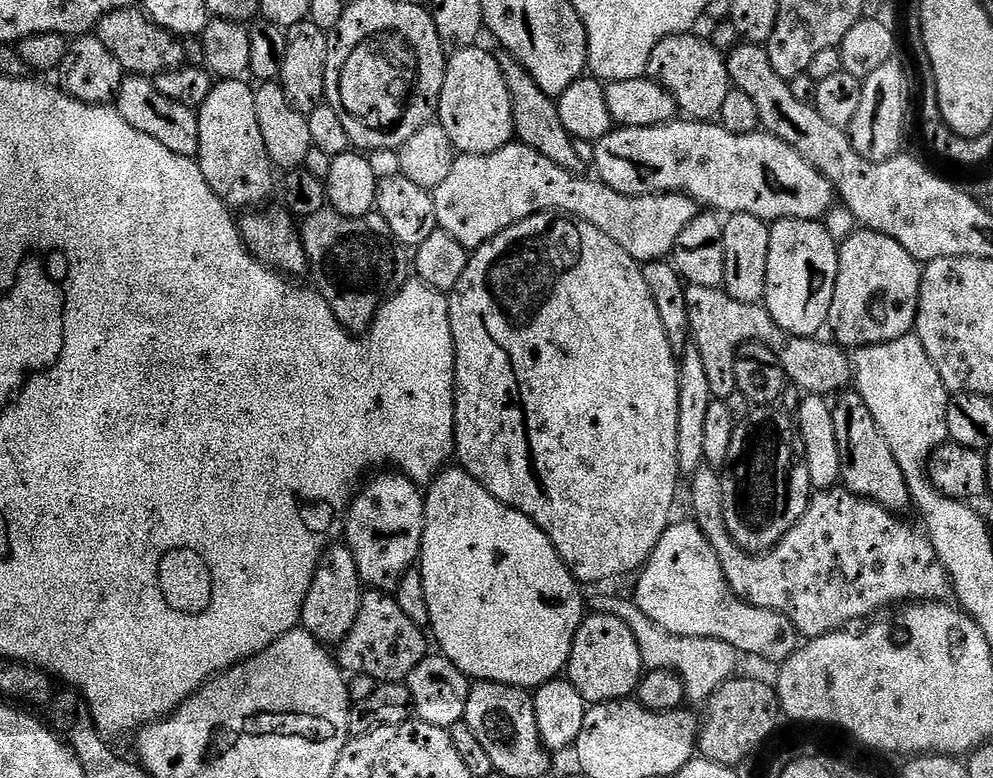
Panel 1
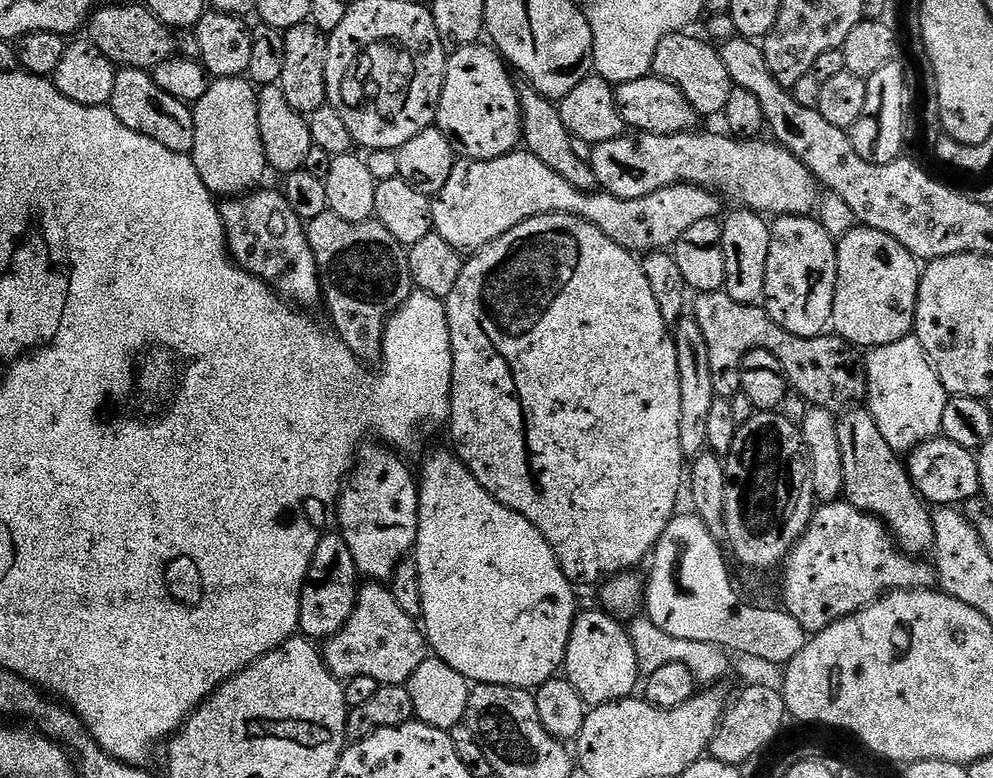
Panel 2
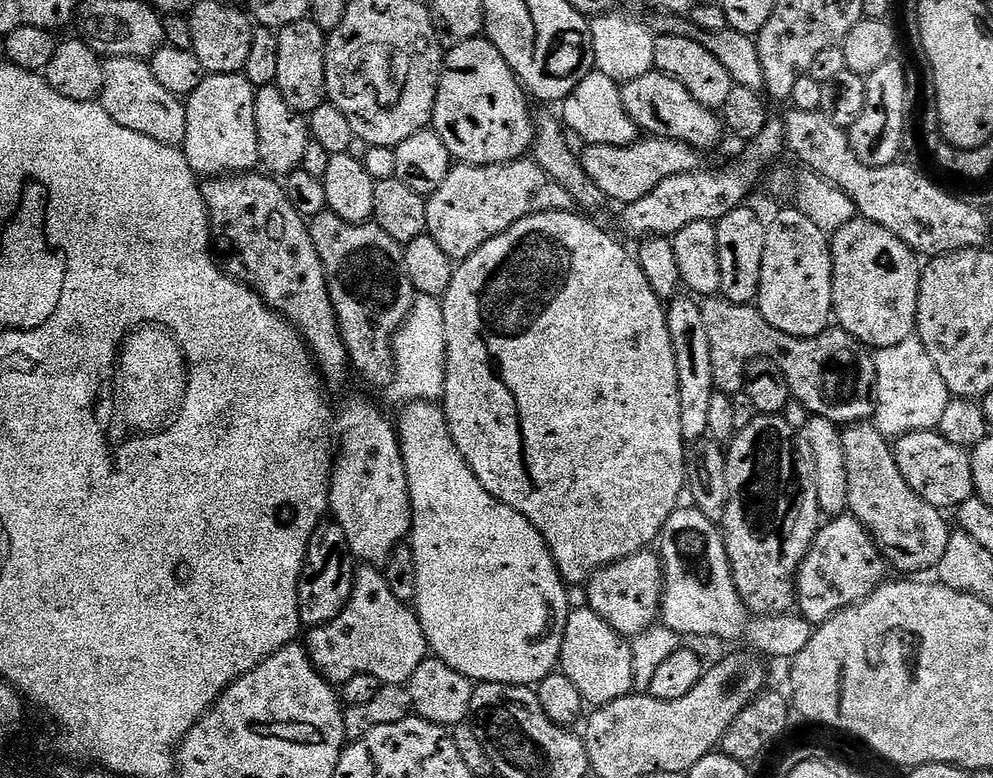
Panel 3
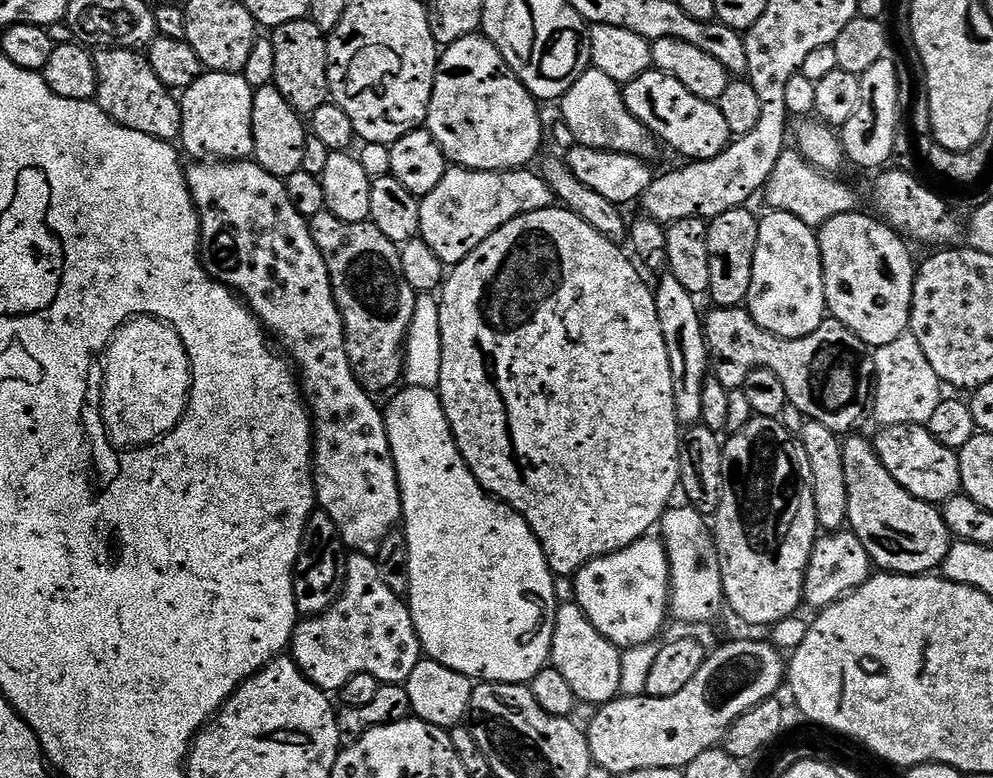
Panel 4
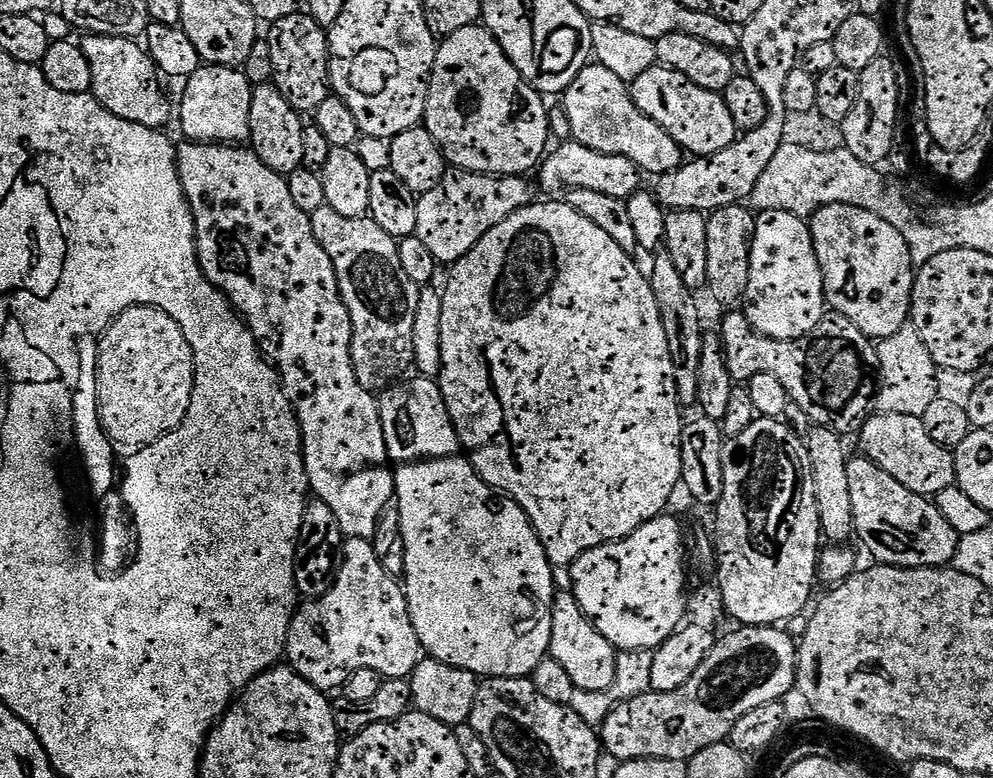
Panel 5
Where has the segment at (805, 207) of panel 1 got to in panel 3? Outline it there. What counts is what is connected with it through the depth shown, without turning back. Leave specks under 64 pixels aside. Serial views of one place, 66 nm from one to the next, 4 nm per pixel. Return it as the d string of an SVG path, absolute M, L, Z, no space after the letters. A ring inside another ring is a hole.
M640 138L634 144L626 146L602 146L590 144L579 153L581 166L586 174L594 180L602 194L609 201L617 200L620 206L638 202L638 198L646 198L658 182L671 176L697 171L701 167L701 153L697 149L677 140L663 138ZM648 139L648 140L644 140Z

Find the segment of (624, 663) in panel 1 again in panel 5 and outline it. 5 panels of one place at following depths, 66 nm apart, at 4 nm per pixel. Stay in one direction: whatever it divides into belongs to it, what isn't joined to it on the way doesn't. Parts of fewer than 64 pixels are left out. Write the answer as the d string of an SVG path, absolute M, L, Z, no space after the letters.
M557 591L556 597L552 599L553 614L553 633L550 637L550 646L548 647L551 659L558 662L558 666L566 669L566 674L570 674L570 685L573 689L581 692L606 692L611 688L614 682L614 672L616 666L615 646L611 645L596 629L593 621L588 619L586 613L580 609L579 603L571 591Z

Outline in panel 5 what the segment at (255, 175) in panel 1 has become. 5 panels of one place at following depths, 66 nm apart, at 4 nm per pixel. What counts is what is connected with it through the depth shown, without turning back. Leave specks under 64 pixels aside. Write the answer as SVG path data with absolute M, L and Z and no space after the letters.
M210 64L200 67L193 76L189 76L183 85L184 97L178 104L178 120L180 128L187 139L192 142L227 142L233 146L248 140L250 134L250 102L252 101L253 85L236 66Z

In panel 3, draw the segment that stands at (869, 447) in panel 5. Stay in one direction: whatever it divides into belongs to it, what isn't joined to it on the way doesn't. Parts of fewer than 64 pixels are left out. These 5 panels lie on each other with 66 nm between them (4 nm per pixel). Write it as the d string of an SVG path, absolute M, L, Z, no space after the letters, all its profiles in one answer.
M918 431L897 437L892 449L904 480L924 501L935 508L957 508L962 501L975 495L971 455L965 447L950 443L939 431Z

